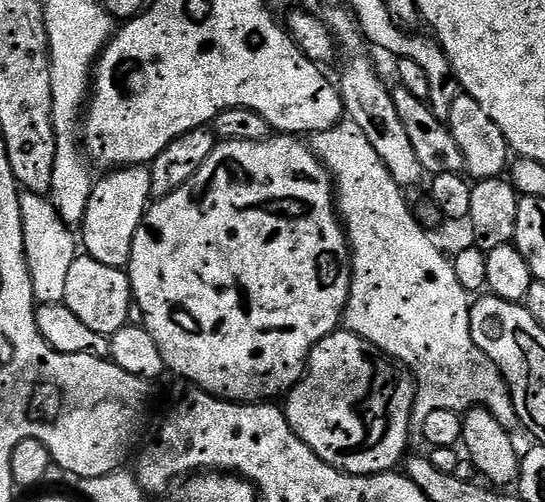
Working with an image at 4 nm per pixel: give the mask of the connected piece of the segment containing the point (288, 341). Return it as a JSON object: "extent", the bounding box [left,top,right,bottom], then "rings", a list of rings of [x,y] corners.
{"extent":[128,134,350,402],"rings":[[[274,134],[268,140],[222,140],[215,143],[212,154],[204,162],[204,166],[200,166],[200,170],[196,170],[196,174],[192,174],[192,178],[188,178],[188,182],[184,182],[184,186],[180,186],[180,190],[176,190],[172,194],[155,199],[151,203],[146,219],[136,230],[136,238],[132,238],[132,254],[130,255],[130,267],[128,275],[130,278],[130,290],[132,293],[133,303],[142,311],[141,323],[152,334],[152,338],[156,338],[156,346],[160,346],[160,354],[164,358],[167,369],[184,379],[190,380],[191,385],[203,388],[205,392],[210,392],[214,396],[220,396],[224,400],[232,400],[235,402],[270,402],[275,398],[281,397],[283,394],[289,393],[290,389],[302,379],[310,358],[310,351],[317,346],[325,337],[330,335],[343,323],[344,313],[346,311],[346,303],[350,297],[350,245],[346,239],[346,229],[336,211],[336,185],[332,179],[332,173],[326,169],[325,164],[310,151],[305,143],[302,144],[301,139],[295,138],[290,134]]]}

